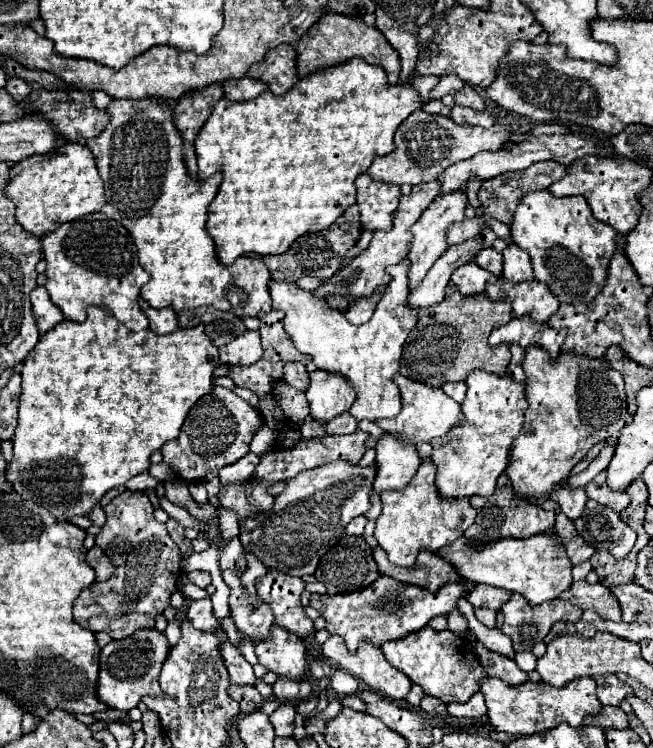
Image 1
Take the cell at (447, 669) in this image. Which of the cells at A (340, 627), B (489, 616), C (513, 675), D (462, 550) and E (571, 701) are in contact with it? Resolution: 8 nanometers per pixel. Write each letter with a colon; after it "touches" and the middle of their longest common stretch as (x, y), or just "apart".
A: touches (403, 636)
B: apart
C: touches (479, 660)
D: apart
E: touches (481, 681)

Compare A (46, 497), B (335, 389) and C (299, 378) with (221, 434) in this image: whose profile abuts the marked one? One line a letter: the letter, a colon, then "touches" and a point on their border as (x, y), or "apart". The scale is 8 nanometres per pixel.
A: touches (185, 417)
B: apart
C: apart

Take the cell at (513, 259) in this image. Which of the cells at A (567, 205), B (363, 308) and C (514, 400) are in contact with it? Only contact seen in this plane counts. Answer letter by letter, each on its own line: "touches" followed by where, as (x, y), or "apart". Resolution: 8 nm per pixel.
A: touches (528, 257)
B: apart
C: apart

